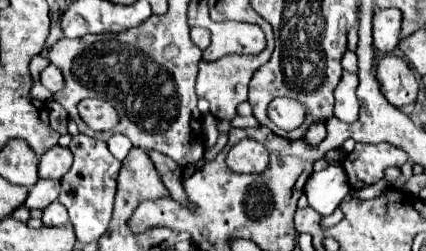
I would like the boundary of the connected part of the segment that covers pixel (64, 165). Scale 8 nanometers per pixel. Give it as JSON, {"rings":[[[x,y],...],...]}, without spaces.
{"rings":[[[51,147],[45,155],[39,157],[39,177],[43,179],[61,179],[73,163],[73,155],[65,147]]]}

